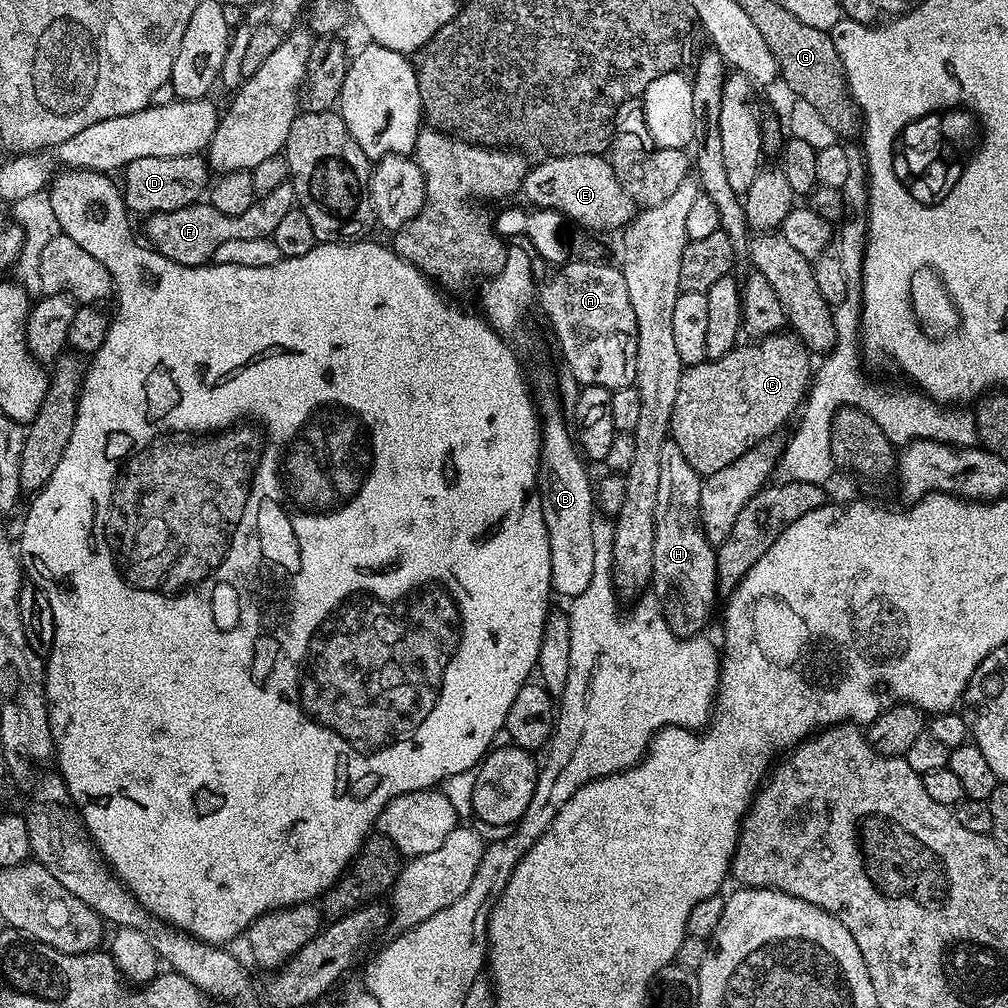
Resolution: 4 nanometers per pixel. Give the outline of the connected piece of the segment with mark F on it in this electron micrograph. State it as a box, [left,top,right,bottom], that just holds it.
[144,182,296,266]

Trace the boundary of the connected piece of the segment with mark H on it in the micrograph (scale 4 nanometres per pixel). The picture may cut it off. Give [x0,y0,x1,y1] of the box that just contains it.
[651,438,718,636]

